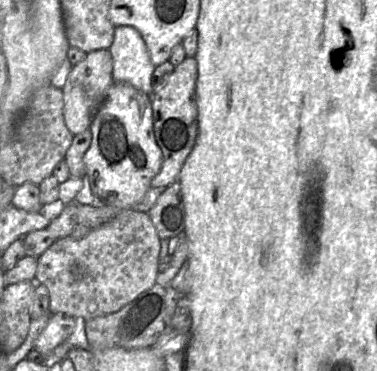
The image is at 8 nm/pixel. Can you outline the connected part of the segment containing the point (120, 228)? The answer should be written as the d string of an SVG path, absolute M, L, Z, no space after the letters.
M121 210L111 221L92 229L82 239L71 236L56 240L38 257L35 282L44 284L50 293L51 314L63 313L85 320L120 310L156 283L160 238L147 212Z

